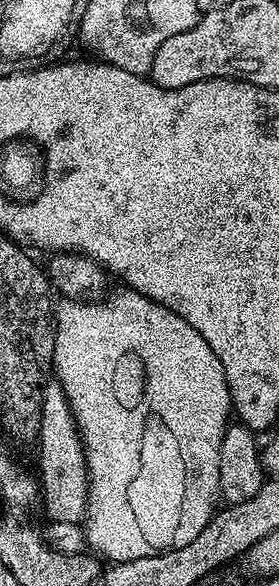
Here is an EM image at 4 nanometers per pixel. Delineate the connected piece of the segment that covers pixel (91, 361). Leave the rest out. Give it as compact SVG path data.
M122 291L113 293L111 297L108 295L98 302L66 298L58 301L55 310L55 359L53 361L53 376L63 387L65 398L75 416L75 424L83 441L84 458L87 460L87 474L90 476L85 540L90 547L92 544L96 548L94 551L104 561L107 559L107 562L117 564L127 564L137 558L163 556L166 552L172 552L193 542L193 538L197 538L197 534L205 530L205 526L221 504L219 451L221 438L233 416L231 391L227 385L225 370L221 366L221 358L213 354L209 342L205 342L205 338L201 338L201 334L197 334L197 330L193 330L193 326L189 326L189 322L185 322L182 316L173 314L173 310L145 298L139 292Z

